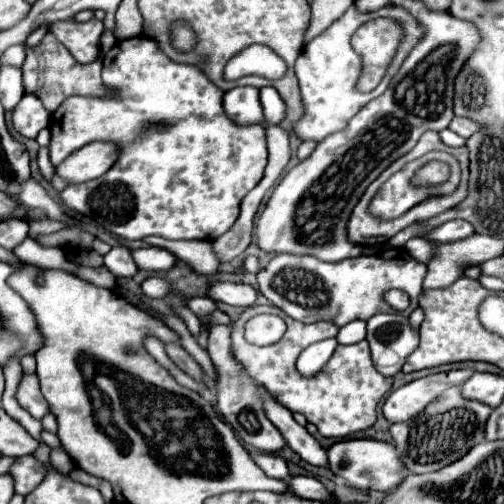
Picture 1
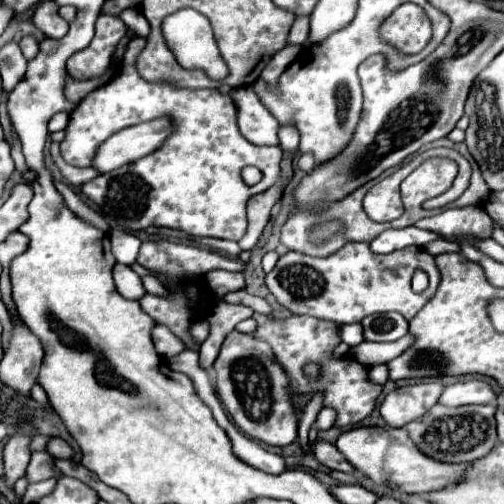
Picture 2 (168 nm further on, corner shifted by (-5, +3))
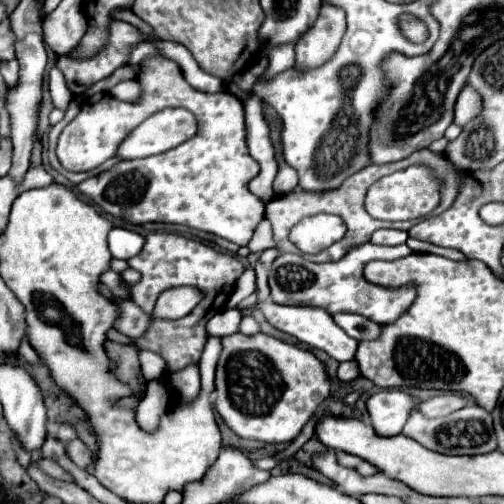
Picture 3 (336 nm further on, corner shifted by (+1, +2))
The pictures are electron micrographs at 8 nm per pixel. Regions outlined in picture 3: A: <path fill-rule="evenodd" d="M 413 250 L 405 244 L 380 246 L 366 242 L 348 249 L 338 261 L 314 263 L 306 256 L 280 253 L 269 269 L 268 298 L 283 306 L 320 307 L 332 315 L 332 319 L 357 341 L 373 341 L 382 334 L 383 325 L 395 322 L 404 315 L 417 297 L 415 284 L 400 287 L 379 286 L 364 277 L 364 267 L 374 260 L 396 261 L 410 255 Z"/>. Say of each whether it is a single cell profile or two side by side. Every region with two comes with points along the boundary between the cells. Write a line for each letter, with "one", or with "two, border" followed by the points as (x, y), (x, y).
A: two, border (332, 315), (339, 312), (353, 312), (383, 324)

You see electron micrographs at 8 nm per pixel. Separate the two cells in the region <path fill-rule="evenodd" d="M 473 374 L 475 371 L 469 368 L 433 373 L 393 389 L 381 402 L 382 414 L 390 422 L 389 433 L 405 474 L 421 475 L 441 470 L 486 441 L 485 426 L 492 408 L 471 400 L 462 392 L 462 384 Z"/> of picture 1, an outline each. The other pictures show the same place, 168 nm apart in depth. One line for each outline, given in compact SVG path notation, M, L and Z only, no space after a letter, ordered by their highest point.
M461 368L461 370L433 373L413 380L399 389L393 389L386 395L381 402L382 414L390 424L410 420L441 396L446 389L464 384L473 374L475 371Z
M462 385L451 386L414 418L390 424L389 433L402 462L405 474L425 474L441 470L461 459L469 449L486 441L485 426L492 408L471 400L462 392Z

